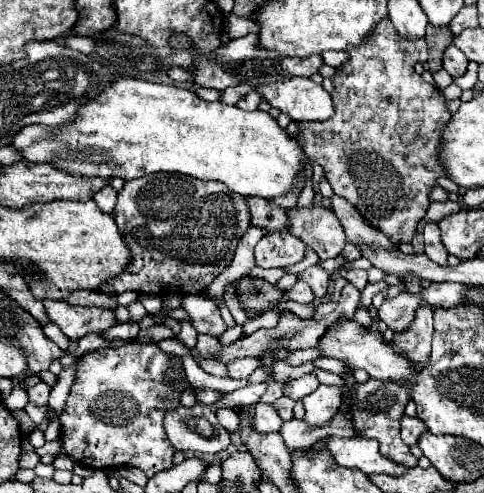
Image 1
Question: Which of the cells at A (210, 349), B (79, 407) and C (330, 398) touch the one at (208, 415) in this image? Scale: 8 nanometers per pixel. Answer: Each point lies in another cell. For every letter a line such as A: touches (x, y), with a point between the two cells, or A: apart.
A: apart
B: touches (164, 426)
C: apart

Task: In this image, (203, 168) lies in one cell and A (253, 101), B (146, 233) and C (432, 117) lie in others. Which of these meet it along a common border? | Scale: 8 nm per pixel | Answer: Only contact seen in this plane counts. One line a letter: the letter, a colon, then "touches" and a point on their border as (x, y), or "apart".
A: touches (245, 109)
B: touches (192, 177)
C: touches (300, 146)

